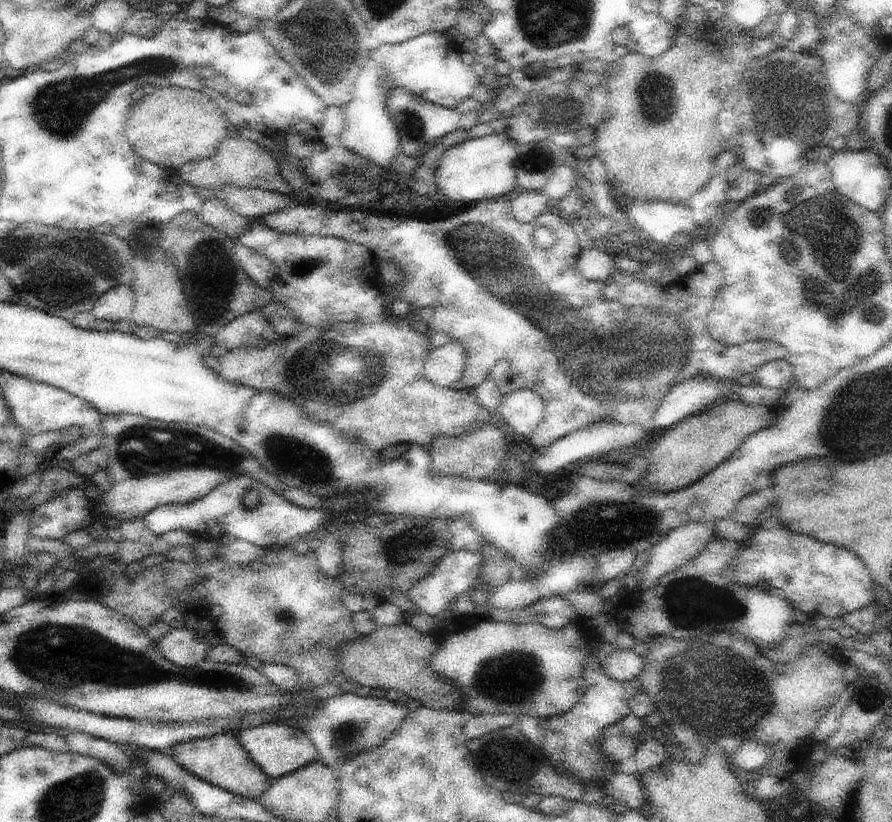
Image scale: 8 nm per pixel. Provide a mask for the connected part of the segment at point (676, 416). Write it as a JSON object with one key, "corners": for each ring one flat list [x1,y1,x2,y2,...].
{"corners":[[709,375,674,386,656,410,653,422,657,431,664,432,682,420,702,413,715,403,735,395,737,383,720,383]]}

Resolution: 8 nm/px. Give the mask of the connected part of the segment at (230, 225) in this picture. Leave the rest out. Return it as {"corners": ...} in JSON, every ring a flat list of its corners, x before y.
{"corners":[[215,195,210,200,204,200,198,216,205,224,212,226,230,239,238,239,243,236,250,224,244,216,231,210]]}

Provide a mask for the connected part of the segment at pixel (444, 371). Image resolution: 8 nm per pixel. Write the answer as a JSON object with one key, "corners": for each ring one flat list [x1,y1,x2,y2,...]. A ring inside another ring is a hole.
{"corners":[[458,340,434,347,425,363,425,378,442,387,452,387,462,379,466,369,466,350]]}

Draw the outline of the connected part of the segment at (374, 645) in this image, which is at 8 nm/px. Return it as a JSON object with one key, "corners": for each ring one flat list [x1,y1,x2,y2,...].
{"corners":[[408,621,400,625,378,627,367,636,345,645,339,653,342,673,350,680,370,688,397,689,422,707,462,711,463,690,433,670,433,654,439,652,432,634,425,635]]}

